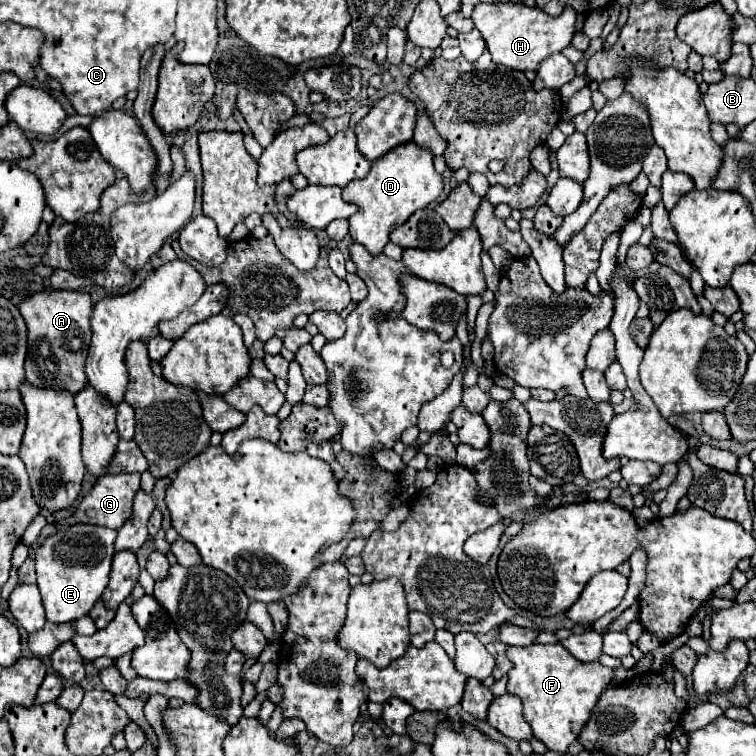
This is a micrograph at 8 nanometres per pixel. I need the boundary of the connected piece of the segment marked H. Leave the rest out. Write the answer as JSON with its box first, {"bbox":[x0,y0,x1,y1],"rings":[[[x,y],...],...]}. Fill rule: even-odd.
{"bbox":[471,1,577,71],"rings":[[[501,1],[479,3],[471,15],[475,29],[479,29],[489,53],[493,55],[493,61],[519,71],[537,71],[543,59],[569,47],[575,35],[575,17],[577,13],[573,11],[573,7],[565,7],[561,15],[551,17],[537,7],[527,7],[525,3]]]}

